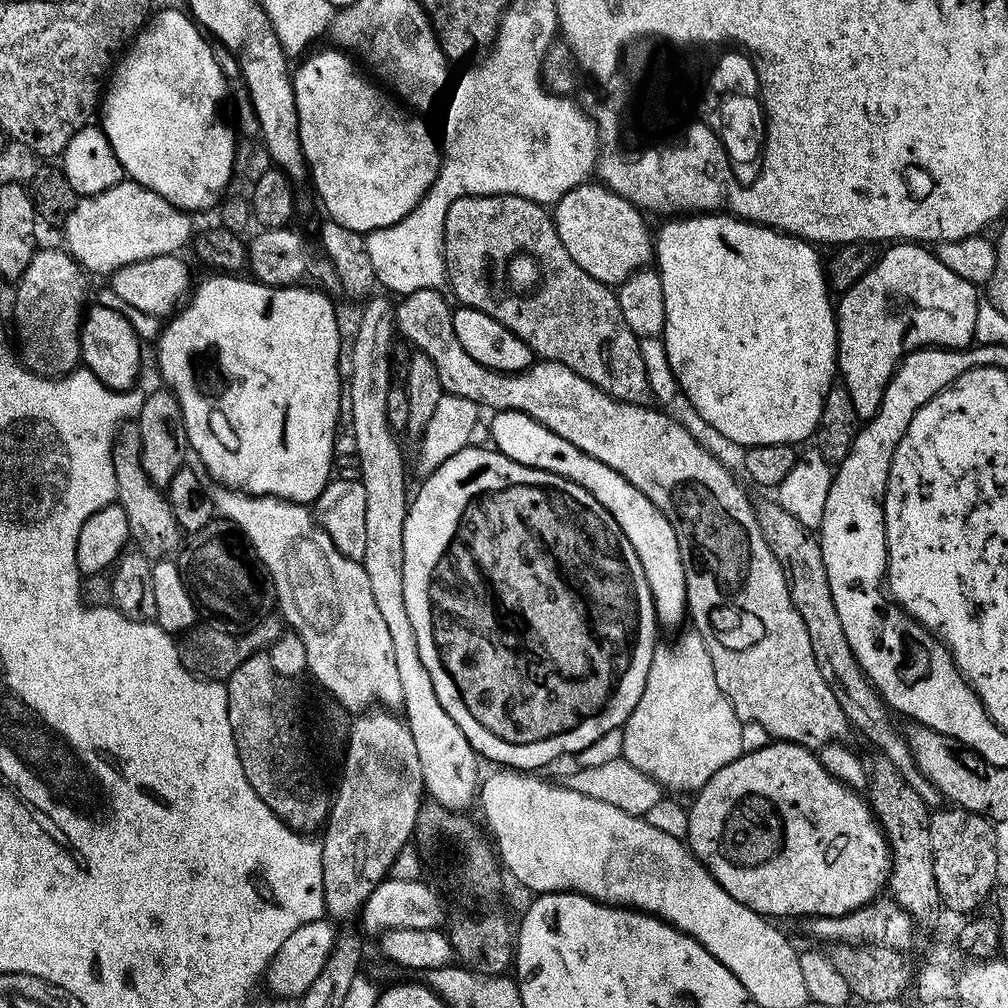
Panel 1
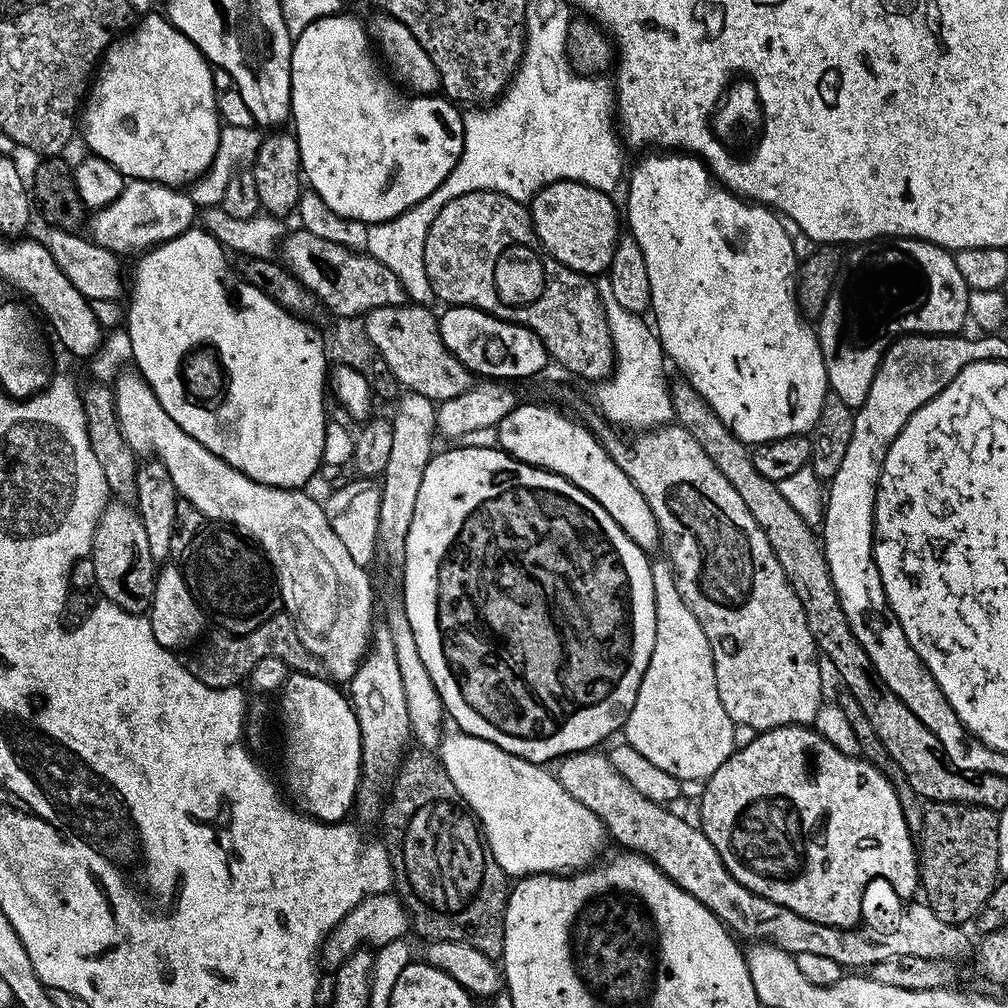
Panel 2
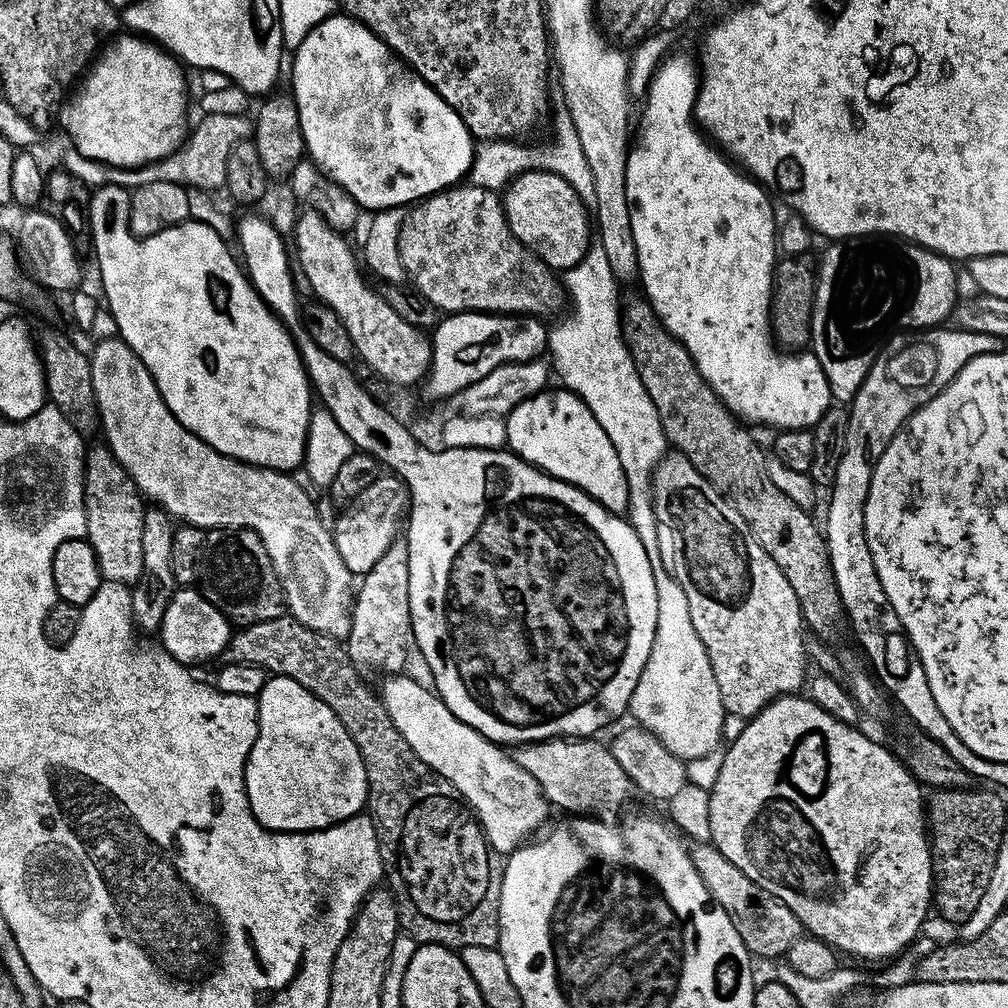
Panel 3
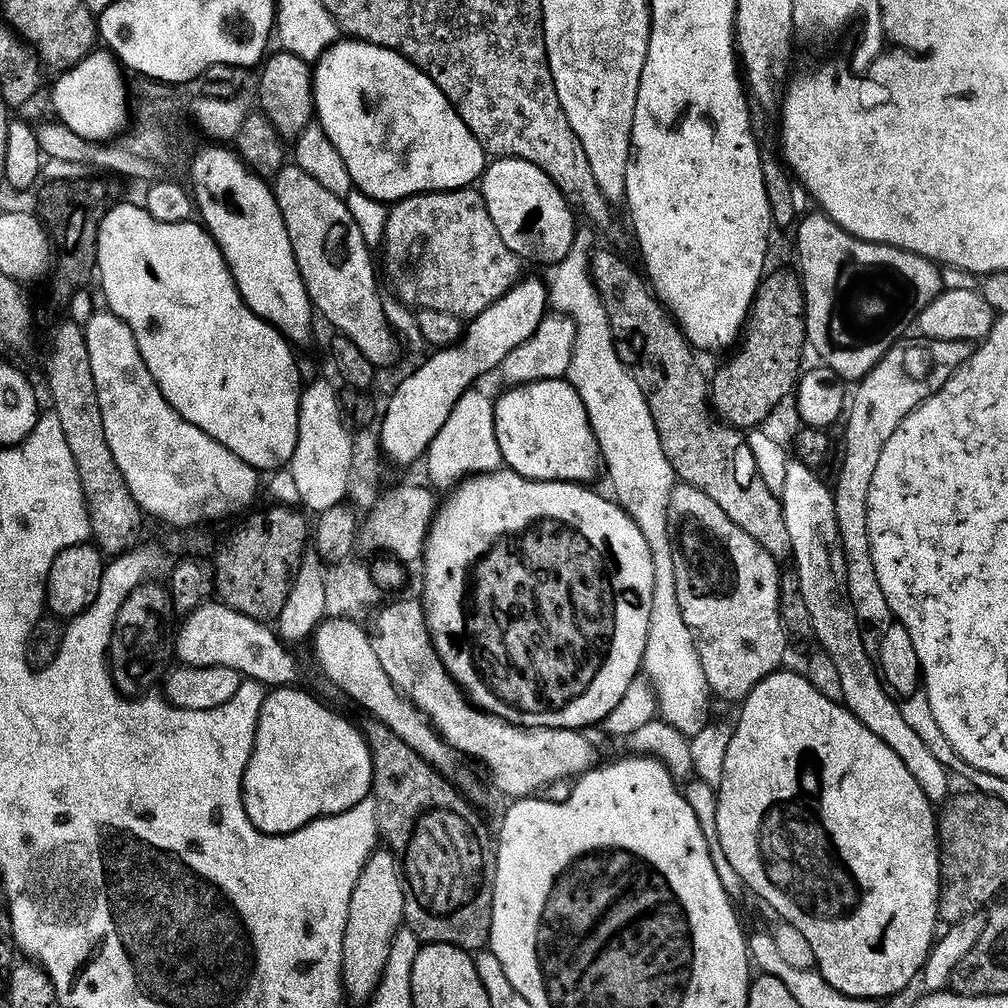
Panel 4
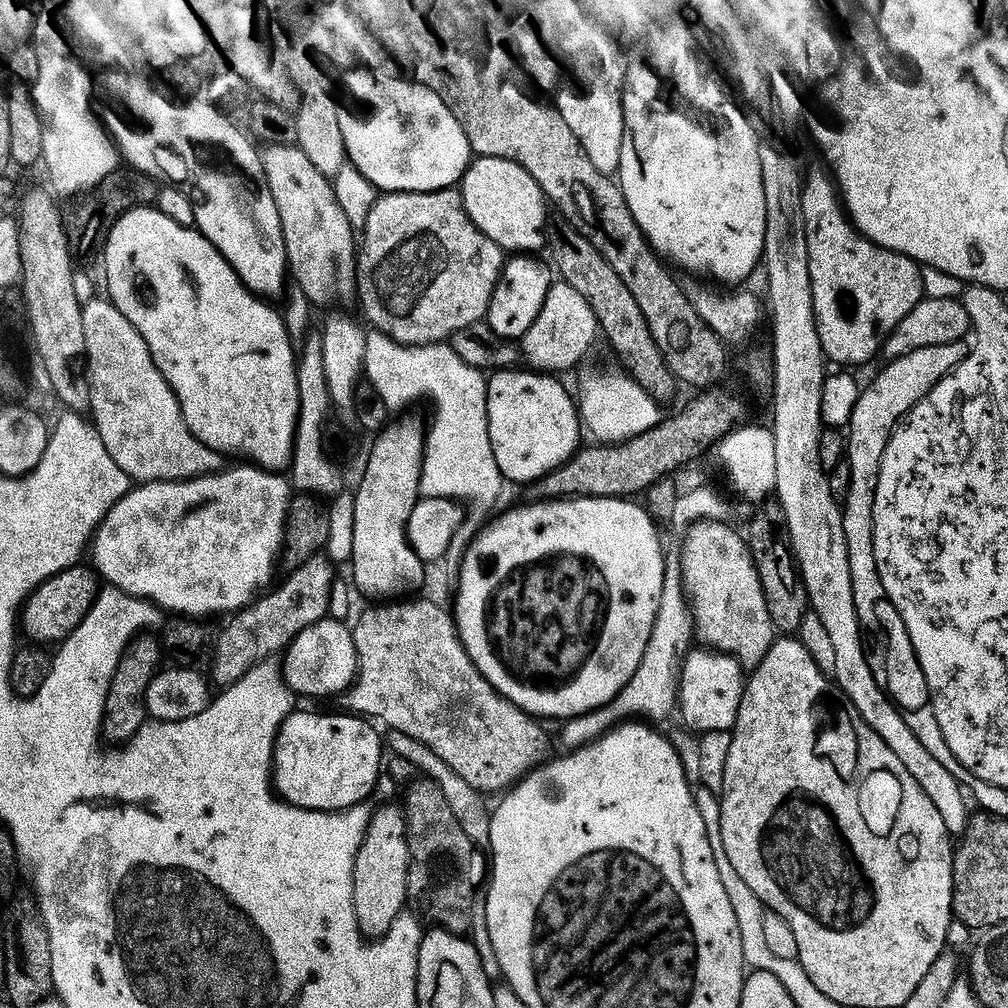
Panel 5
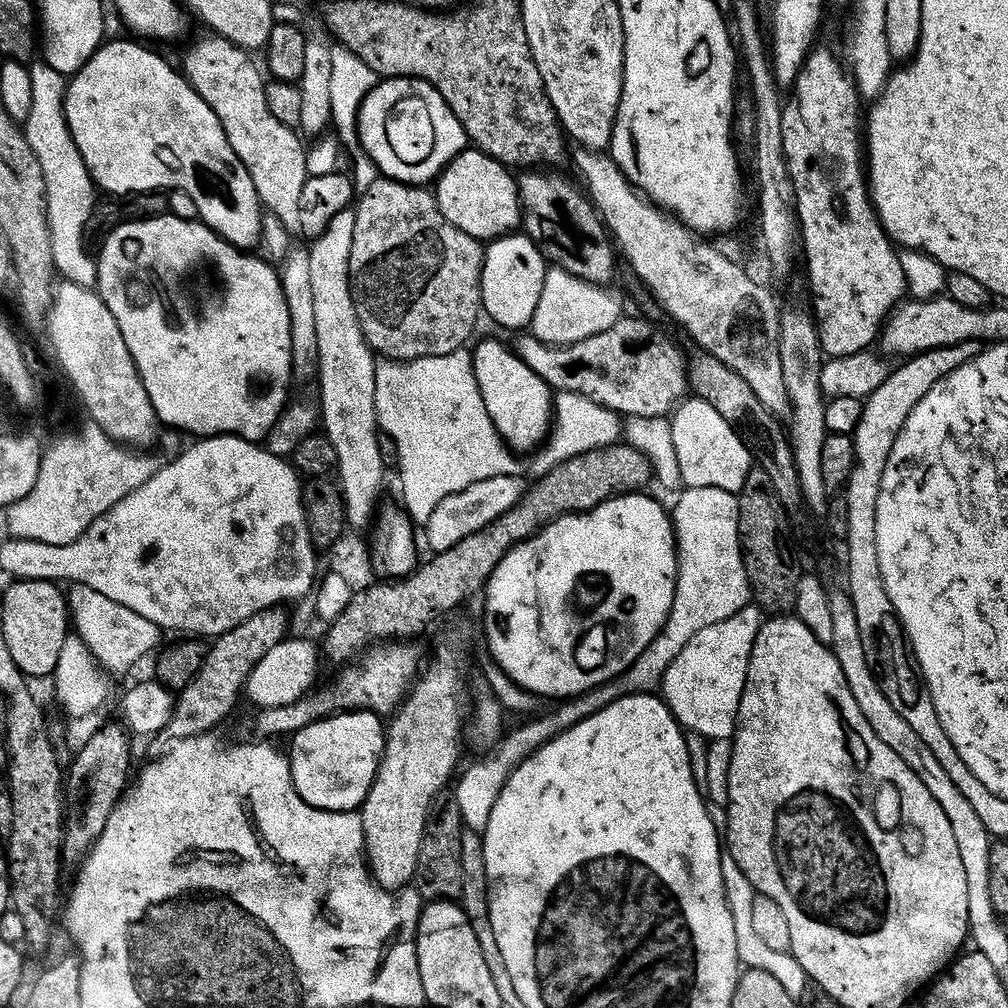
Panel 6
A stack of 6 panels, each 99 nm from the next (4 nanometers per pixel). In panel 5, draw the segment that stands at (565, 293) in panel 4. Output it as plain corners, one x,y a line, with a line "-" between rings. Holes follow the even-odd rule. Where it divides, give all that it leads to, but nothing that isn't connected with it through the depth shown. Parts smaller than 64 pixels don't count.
600,372
597,376
586,377
580,384
578,411
583,427
587,431
589,428
601,444
621,444
636,435
638,426
651,426
662,416
659,410
661,407
649,392
644,392
631,375
623,375
611,376
608,372

